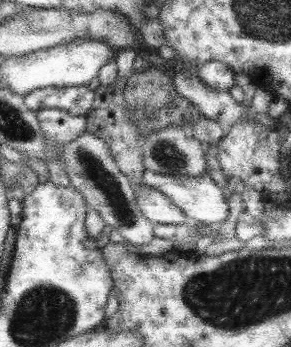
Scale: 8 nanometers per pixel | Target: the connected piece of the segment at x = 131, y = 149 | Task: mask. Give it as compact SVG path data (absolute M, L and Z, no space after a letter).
M115 78L115 81L111 82L108 86L103 87L102 85L98 85L98 87L93 90L91 107L84 116L86 119L85 132L103 139L118 170L128 178L133 184L133 189L136 190L138 186L145 185L142 180L145 168L139 149L140 138L137 135L134 125L131 123L129 114L127 114L126 109L124 108L124 85L124 80Z

